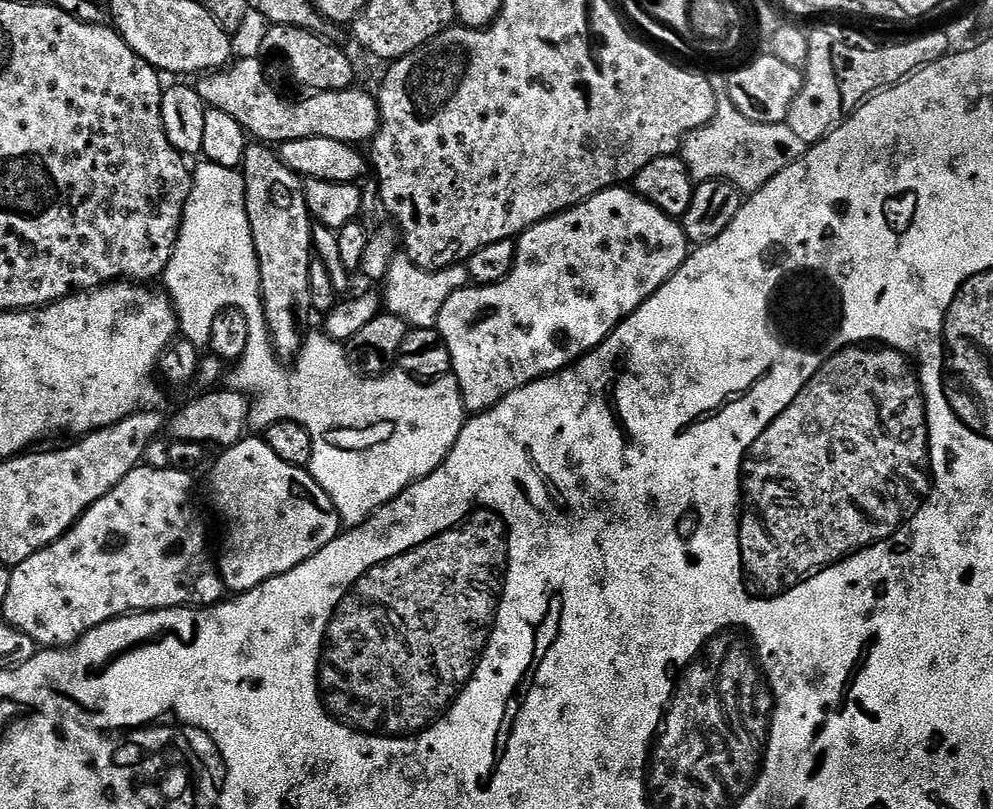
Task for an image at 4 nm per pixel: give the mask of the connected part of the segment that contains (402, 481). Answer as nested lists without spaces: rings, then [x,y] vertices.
[[[200,162],[200,165],[194,168],[192,172],[192,192],[188,196],[188,201],[184,207],[184,221],[180,224],[180,237],[176,239],[174,254],[170,258],[168,269],[164,272],[162,283],[165,284],[163,287],[166,289],[166,295],[176,310],[179,327],[181,329],[188,328],[186,336],[189,340],[207,342],[210,338],[210,326],[214,326],[214,318],[223,308],[237,308],[242,314],[246,314],[246,326],[250,326],[248,349],[244,352],[243,360],[239,361],[237,368],[240,369],[232,376],[231,387],[248,397],[250,401],[248,423],[253,429],[263,430],[269,428],[274,422],[289,420],[290,422],[298,422],[298,426],[302,426],[308,431],[310,442],[312,443],[312,462],[310,465],[312,477],[322,486],[322,490],[326,490],[326,494],[334,502],[336,512],[340,515],[340,519],[345,525],[355,526],[364,520],[370,519],[380,507],[384,504],[389,504],[398,494],[405,492],[413,482],[429,476],[450,454],[450,450],[454,446],[458,434],[464,429],[464,421],[466,419],[464,399],[460,396],[460,383],[451,374],[442,376],[440,379],[431,382],[417,382],[407,372],[401,372],[399,370],[392,370],[387,374],[369,378],[367,375],[358,374],[346,351],[345,345],[341,341],[331,340],[327,334],[320,330],[317,330],[317,332],[313,331],[304,337],[304,344],[300,347],[300,352],[297,354],[291,367],[286,366],[285,361],[276,355],[275,350],[272,348],[272,337],[268,334],[268,323],[264,317],[264,300],[260,297],[260,267],[258,266],[258,258],[254,250],[254,238],[250,230],[250,218],[244,209],[244,177],[237,169],[207,162]]]

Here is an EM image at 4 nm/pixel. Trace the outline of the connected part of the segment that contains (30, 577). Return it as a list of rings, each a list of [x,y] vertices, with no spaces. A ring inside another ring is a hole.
[[[137,466],[133,472],[126,474],[118,486],[114,486],[101,500],[94,502],[85,510],[83,516],[77,520],[75,526],[64,535],[59,536],[53,544],[47,544],[42,550],[38,550],[26,562],[15,565],[11,569],[10,590],[6,590],[6,598],[2,601],[3,619],[12,627],[34,641],[41,649],[67,648],[81,640],[87,632],[102,626],[108,620],[117,620],[120,616],[126,616],[133,612],[154,612],[157,608],[207,608],[215,606],[225,599],[226,589],[220,580],[220,569],[217,561],[208,553],[208,532],[204,524],[196,520],[196,512],[192,509],[192,479],[193,473],[179,472],[176,468],[161,466],[161,468],[144,468]]]

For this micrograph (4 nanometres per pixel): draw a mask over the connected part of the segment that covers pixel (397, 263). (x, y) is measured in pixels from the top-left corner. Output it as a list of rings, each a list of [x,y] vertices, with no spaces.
[[[398,250],[388,267],[388,274],[382,286],[382,300],[391,315],[402,318],[411,327],[433,328],[439,323],[440,312],[445,302],[458,290],[467,287],[469,282],[465,265],[423,269],[413,262],[407,252]]]

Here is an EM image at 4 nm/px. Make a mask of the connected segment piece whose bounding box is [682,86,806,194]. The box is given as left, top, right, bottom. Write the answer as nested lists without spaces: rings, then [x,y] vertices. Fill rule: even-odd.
[[[727,87],[716,88],[716,113],[706,126],[691,132],[682,145],[682,159],[693,181],[728,180],[741,193],[756,192],[770,178],[805,155],[806,146],[787,122],[763,124],[746,118],[734,106]]]

